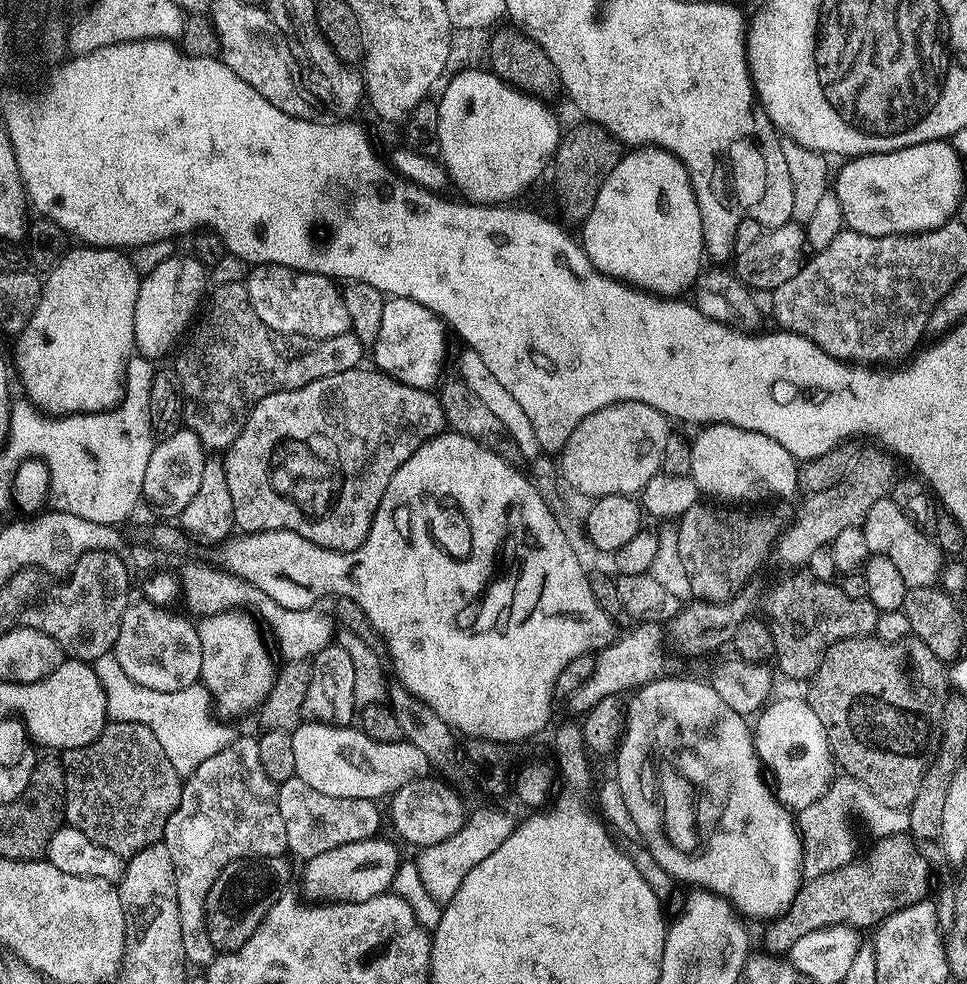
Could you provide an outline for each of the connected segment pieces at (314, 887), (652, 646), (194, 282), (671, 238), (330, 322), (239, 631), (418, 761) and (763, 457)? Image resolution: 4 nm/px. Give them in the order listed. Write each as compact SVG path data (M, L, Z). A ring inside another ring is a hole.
M373 838L362 842L346 842L346 846L334 846L334 850L326 850L322 854L314 854L303 865L304 892L309 901L327 902L329 904L349 904L350 902L366 902L375 896L385 895L392 887L392 880L401 871L400 852L388 840Z
M637 623L632 627L636 628L630 629L621 640L613 639L595 653L596 661L590 678L586 678L586 682L582 682L582 686L578 686L578 690L574 690L574 694L567 697L566 704L577 714L583 714L598 706L602 698L628 694L651 680L661 679L664 652L666 653L661 625Z
M173 254L166 258L166 262L158 262L158 266L154 266L154 270L150 270L140 282L138 302L134 306L135 351L153 362L159 361L159 356L166 355L183 334L184 327L193 323L206 296L204 286L206 269L191 255Z
M636 146L621 155L602 182L582 231L582 247L590 262L621 285L676 298L702 275L700 263L706 260L702 214L698 214L692 183L680 159L661 148Z
M257 264L248 273L246 287L254 314L258 314L270 330L321 340L351 329L350 310L346 310L341 285L321 272L299 272L281 264Z
M231 610L216 616L205 616L196 629L202 642L200 680L211 697L215 715L220 718L255 713L266 694L270 694L270 686L278 671L277 665L272 665L268 644L259 626L244 612L247 611Z
M301 722L291 731L294 742L296 776L332 798L366 798L377 802L390 798L406 782L423 780L429 775L426 754L407 740L374 742L359 727L333 728L331 724Z
M710 424L691 441L691 477L698 490L716 502L772 500L782 494L797 495L798 461L774 438L729 424Z

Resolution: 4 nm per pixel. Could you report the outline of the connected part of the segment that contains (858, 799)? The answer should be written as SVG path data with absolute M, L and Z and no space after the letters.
M837 775L818 802L810 802L810 806L799 809L798 831L804 845L803 875L808 878L821 876L855 860L858 855L856 827L859 824L864 824L872 838L898 836L908 832L910 814L906 808L886 806L886 802L874 798L868 787L853 776Z

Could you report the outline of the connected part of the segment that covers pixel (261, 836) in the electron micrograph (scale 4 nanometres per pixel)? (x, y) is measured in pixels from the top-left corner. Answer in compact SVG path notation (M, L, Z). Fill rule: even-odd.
M237 735L236 739L230 742L230 746L206 758L206 762L198 766L198 770L186 777L183 785L178 806L174 814L170 814L170 822L166 822L162 842L166 850L170 850L170 858L174 861L178 922L182 922L182 950L185 961L189 965L207 966L218 954L218 949L210 942L210 934L204 925L204 903L210 886L214 886L218 874L222 874L222 870L230 862L244 860L247 856L284 856L288 852L286 826L282 823L282 810L278 810L278 785L266 778L266 770L262 770L262 762L258 762L258 739L255 735Z

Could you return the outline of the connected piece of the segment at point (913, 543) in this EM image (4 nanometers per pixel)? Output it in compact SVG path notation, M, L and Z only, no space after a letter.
M891 498L874 502L862 527L869 553L890 558L890 562L898 566L909 588L931 588L941 579L941 573L946 567L944 553L936 545L935 539L925 529L918 527Z

